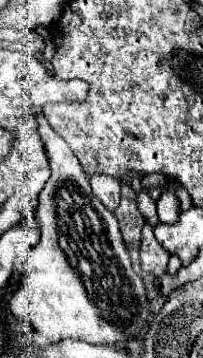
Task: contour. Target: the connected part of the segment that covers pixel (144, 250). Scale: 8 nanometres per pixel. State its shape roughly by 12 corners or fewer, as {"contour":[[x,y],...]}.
{"contour":[[142,226],[140,264],[154,276],[162,276],[170,260],[154,228]]}

